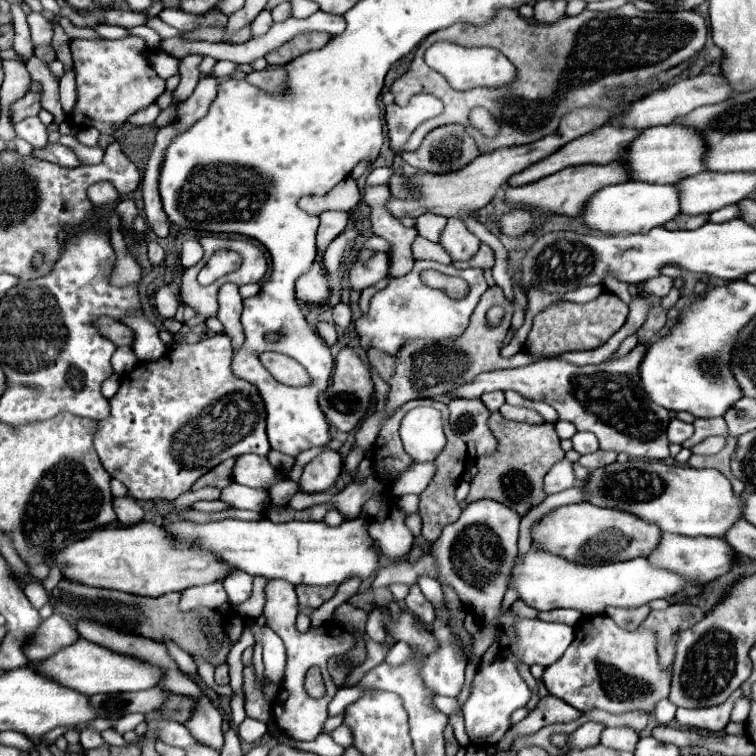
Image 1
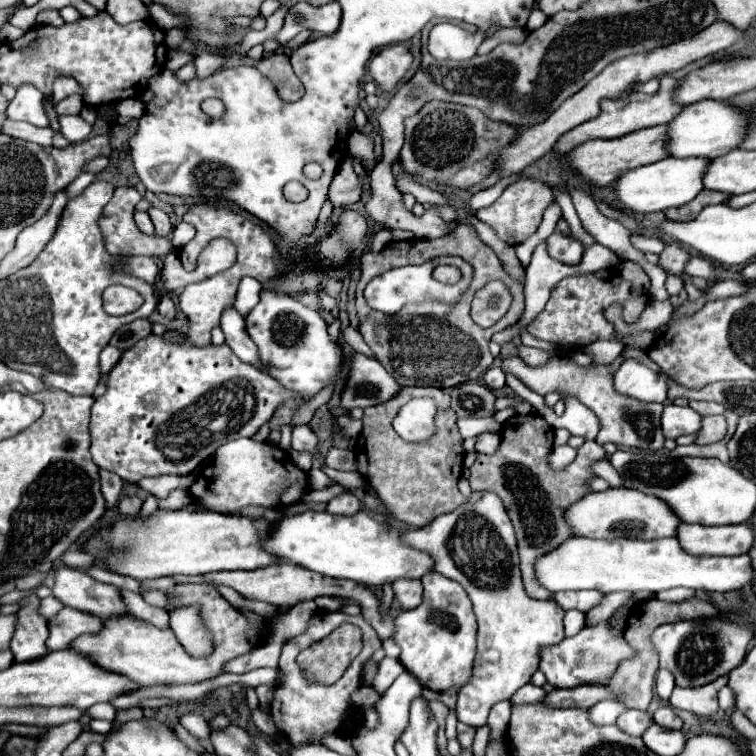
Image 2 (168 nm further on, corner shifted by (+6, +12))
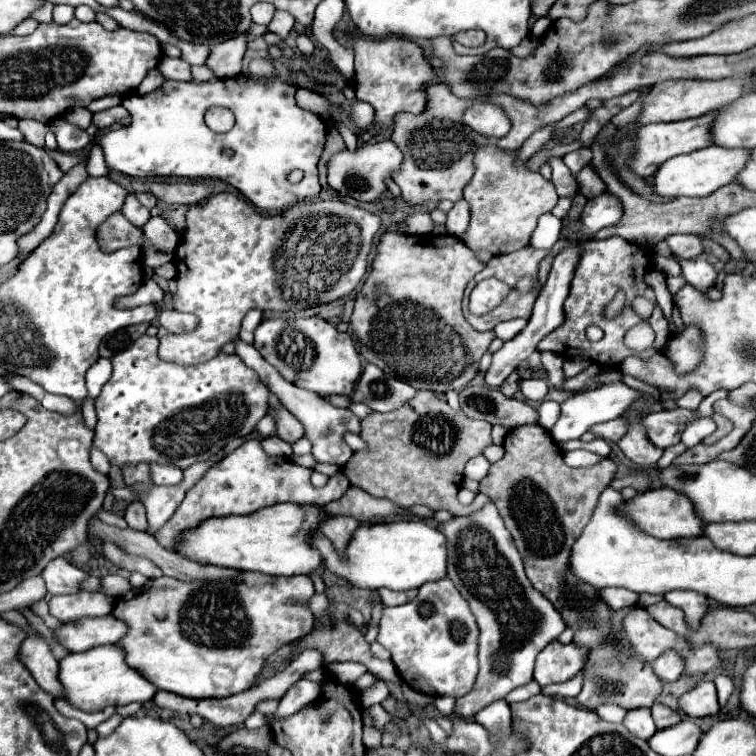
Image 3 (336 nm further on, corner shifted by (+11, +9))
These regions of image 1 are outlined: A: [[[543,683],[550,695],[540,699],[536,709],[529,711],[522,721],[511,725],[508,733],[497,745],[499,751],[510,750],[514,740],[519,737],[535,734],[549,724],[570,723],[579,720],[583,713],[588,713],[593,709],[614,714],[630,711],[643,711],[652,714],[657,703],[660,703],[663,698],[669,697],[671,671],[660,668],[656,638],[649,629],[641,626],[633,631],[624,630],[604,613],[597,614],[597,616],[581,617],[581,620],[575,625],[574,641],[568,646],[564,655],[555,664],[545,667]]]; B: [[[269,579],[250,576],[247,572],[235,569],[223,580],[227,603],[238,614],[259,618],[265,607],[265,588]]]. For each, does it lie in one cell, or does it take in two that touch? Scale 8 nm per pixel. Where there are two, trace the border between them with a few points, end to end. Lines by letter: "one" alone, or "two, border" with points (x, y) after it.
A: two, border (550, 695), (563, 699), (582, 713)
B: two, border (254, 577), (250, 595), (237, 610)

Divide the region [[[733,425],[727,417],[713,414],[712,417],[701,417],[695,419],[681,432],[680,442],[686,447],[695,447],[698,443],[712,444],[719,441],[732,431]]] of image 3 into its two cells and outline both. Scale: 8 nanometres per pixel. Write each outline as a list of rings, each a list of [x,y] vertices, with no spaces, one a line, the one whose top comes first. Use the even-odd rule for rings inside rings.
[[[713,414],[712,416],[713,421],[716,423],[716,429],[711,435],[708,435],[706,439],[702,443],[706,444],[712,444],[716,441],[719,441],[721,437],[725,437],[730,431],[733,429],[733,425],[731,424],[731,421],[727,419],[727,417],[722,417],[718,414]]]
[[[701,417],[695,419],[681,432],[680,442],[683,442],[686,447],[695,447],[698,443],[702,443],[708,435],[711,435],[716,429],[716,423],[712,417]]]

